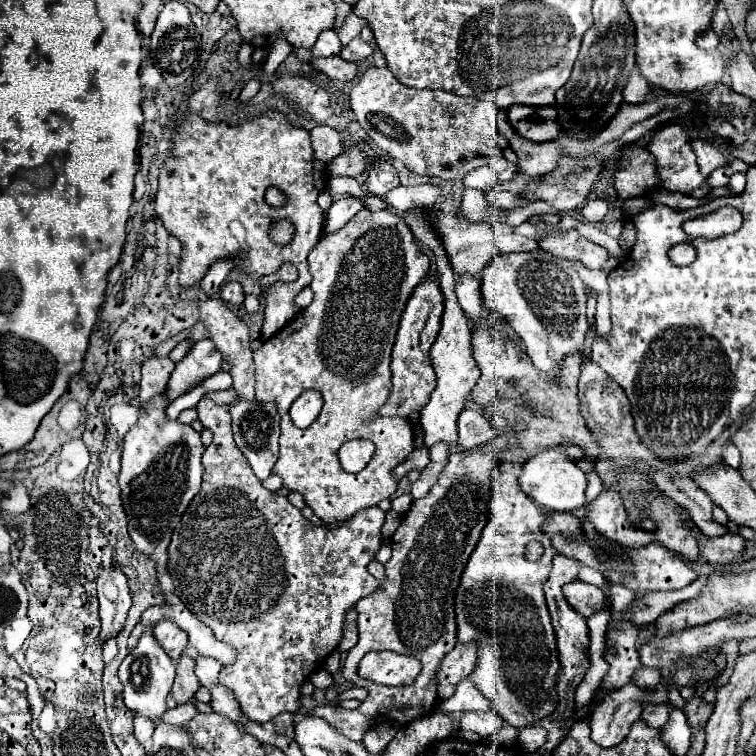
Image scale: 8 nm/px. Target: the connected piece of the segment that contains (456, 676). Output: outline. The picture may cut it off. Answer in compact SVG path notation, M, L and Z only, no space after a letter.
M457 643L449 651L437 669L437 695L449 699L455 693L455 687L467 679L477 663L477 643Z

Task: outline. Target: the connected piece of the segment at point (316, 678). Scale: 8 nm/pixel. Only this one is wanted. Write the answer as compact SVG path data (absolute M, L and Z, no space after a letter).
M327 669L315 671L309 681L311 681L317 689L327 689L327 687L333 687L333 685L335 685L335 681L333 681L333 677L331 677L331 673L329 673Z

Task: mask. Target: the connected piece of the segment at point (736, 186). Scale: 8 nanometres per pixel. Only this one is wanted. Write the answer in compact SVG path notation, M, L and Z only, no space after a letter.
M735 173L731 176L729 185L731 192L738 195L744 191L746 187L746 176L744 173Z

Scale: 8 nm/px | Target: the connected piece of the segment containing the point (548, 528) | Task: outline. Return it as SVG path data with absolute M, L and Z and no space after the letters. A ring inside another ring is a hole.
M549 511L547 521L541 525L541 529L551 539L553 547L559 553L563 553L571 559L577 559L583 565L593 567L607 581L623 581L623 585L627 585L629 589L635 589L635 591L681 589L697 579L697 573L691 571L683 559L679 561L679 557L675 553L667 551L667 547L663 547L661 543L649 543L639 549L623 549L623 545L615 545L615 541L607 541L607 537L603 537L603 535L597 539L589 539L585 535L583 519L577 519L575 515L567 513L567 511L559 511L559 513Z

